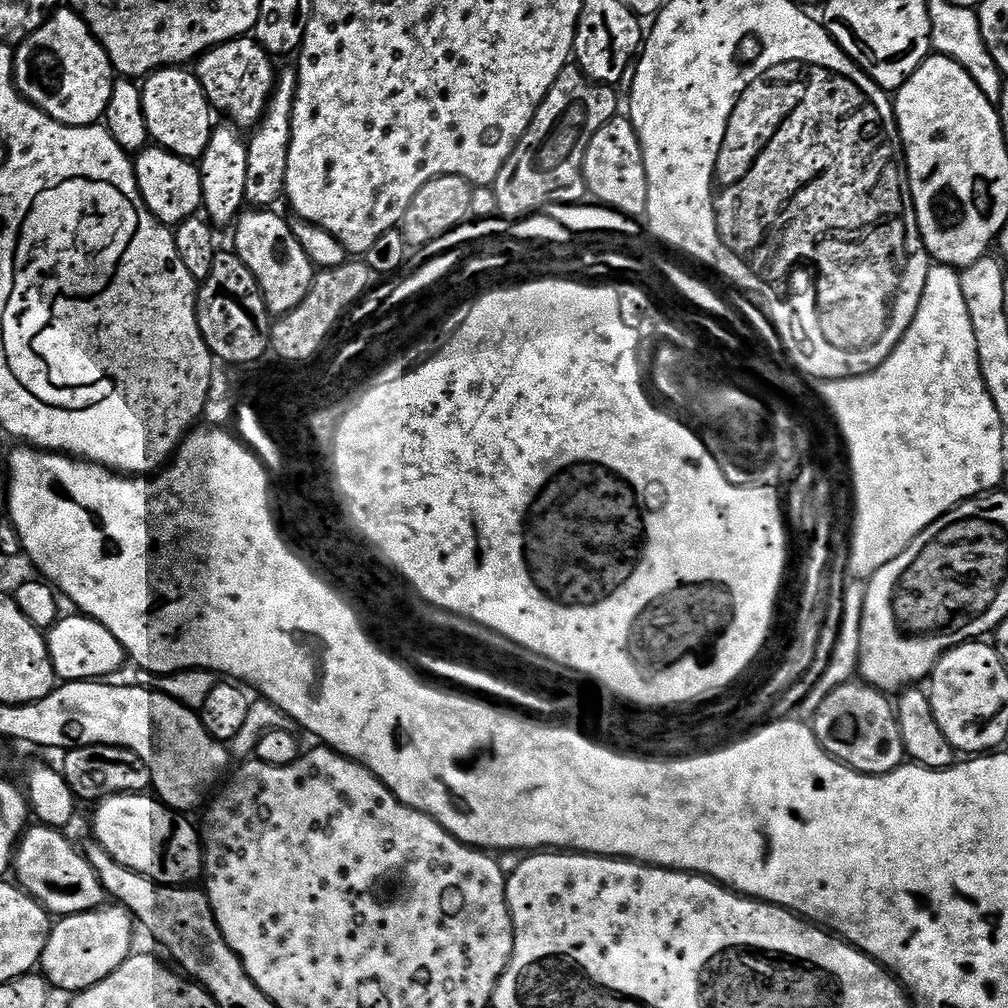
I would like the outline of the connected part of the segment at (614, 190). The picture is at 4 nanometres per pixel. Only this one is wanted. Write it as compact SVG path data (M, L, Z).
M617 114L590 138L584 155L584 187L593 201L629 218L640 218L648 210L648 179L638 134L627 115Z

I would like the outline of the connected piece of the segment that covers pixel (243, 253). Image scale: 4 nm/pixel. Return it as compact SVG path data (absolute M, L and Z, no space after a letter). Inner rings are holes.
M248 210L235 221L236 245L234 251L240 257L240 261L254 274L254 278L260 287L260 293L264 295L264 305L268 307L273 317L285 316L287 312L293 312L310 294L310 286L314 279L314 269L310 258L306 258L306 250L298 246L298 238L294 238L291 223L276 213L276 210Z

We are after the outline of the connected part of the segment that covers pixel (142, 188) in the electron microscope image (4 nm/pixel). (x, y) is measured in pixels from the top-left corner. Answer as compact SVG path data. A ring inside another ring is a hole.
M149 146L135 157L136 185L150 214L165 226L175 226L201 211L203 198L199 167L159 146Z

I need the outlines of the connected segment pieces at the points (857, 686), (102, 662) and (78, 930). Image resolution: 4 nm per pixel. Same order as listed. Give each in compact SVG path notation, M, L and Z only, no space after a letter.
M849 682L838 686L827 694L826 700L813 714L810 727L816 741L836 760L840 760L847 768L861 772L864 776L885 776L905 763L906 753L900 727L896 721L896 709L893 701L879 688L863 682Z
M71 614L65 618L57 619L51 628L47 629L46 639L48 641L48 657L52 668L56 671L61 681L69 680L94 680L103 681L112 678L123 664L126 664L126 653L122 642L106 630L96 620L83 614Z
M101 906L92 912L83 912L57 919L52 926L52 932L48 936L48 941L44 947L44 953L38 965L39 971L53 989L61 988L67 994L85 992L90 986L102 982L102 978L110 978L122 962L126 962L128 957L133 955L132 948L132 924L134 928L134 917L126 908L119 906Z

